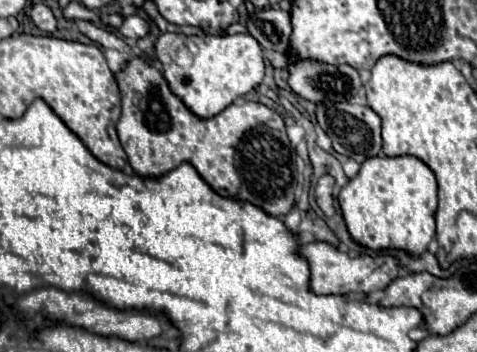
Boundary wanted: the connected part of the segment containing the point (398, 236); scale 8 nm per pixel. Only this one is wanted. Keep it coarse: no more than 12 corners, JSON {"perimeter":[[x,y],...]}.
{"perimeter":[[412,155],[366,159],[338,195],[350,237],[426,253],[436,177]]}

